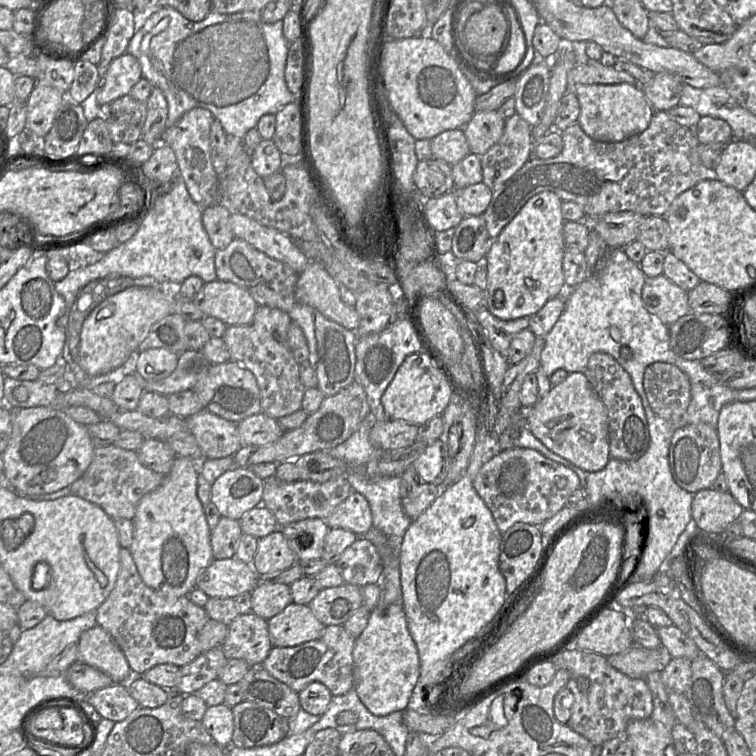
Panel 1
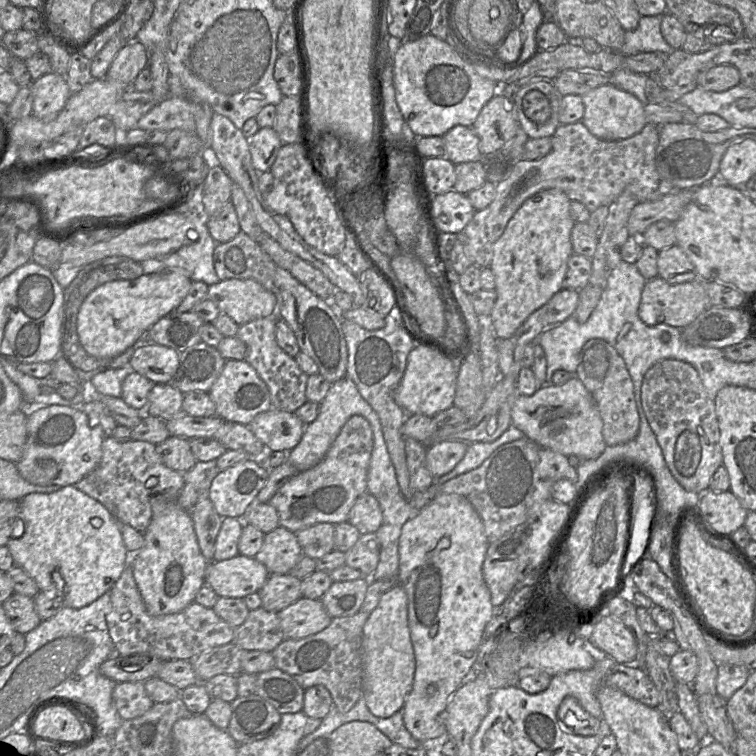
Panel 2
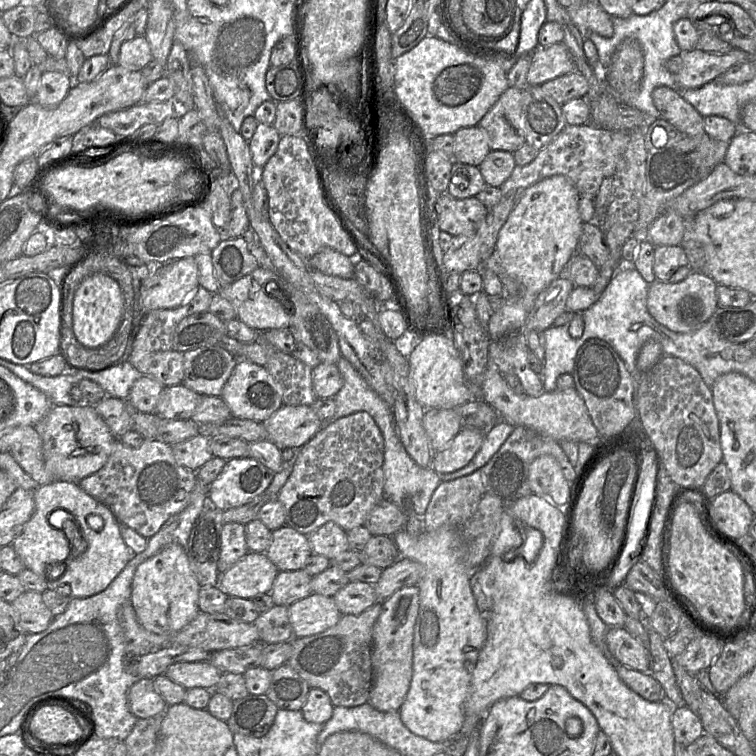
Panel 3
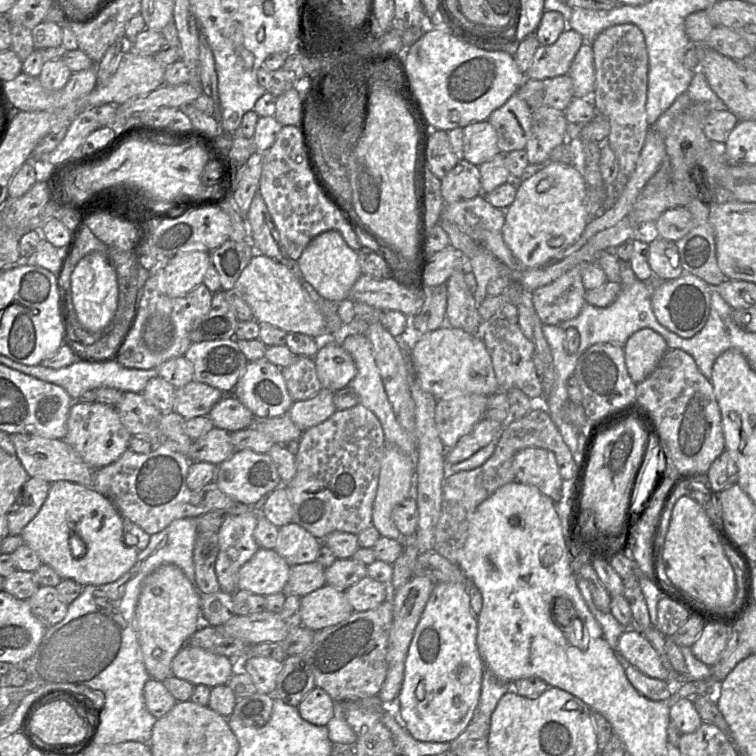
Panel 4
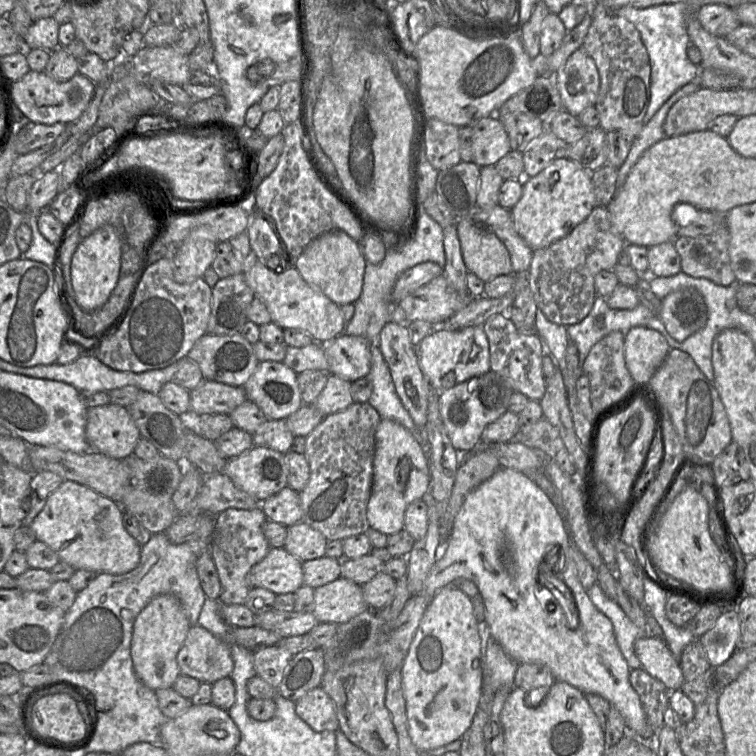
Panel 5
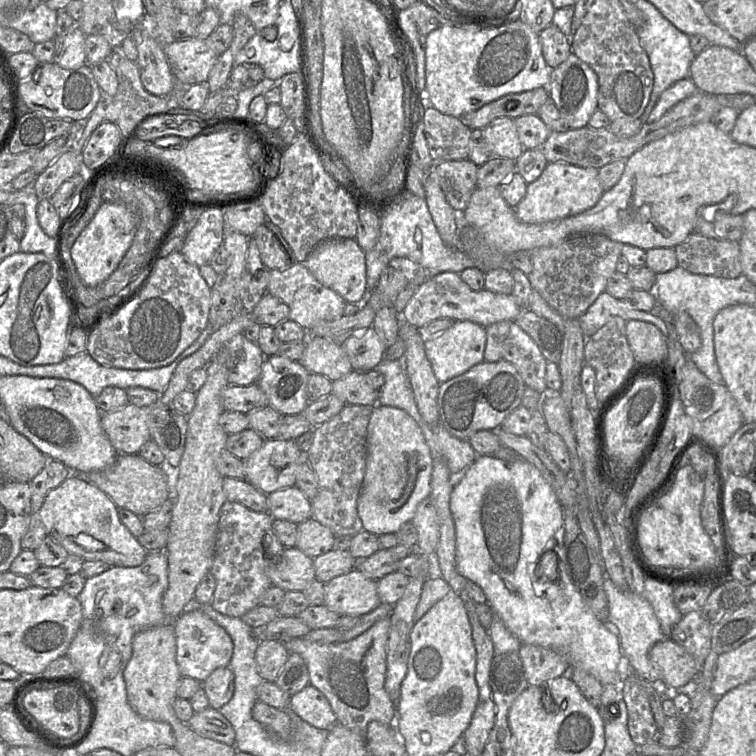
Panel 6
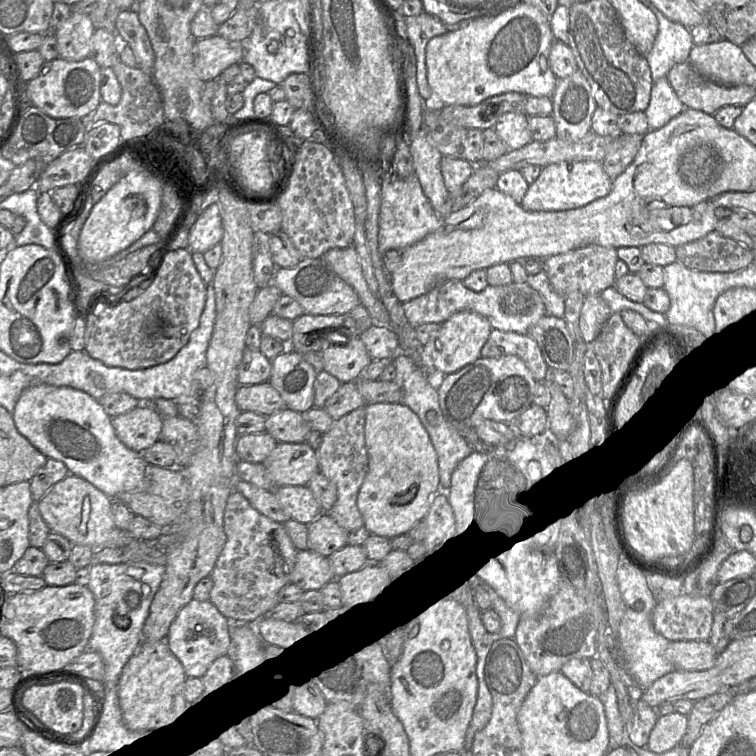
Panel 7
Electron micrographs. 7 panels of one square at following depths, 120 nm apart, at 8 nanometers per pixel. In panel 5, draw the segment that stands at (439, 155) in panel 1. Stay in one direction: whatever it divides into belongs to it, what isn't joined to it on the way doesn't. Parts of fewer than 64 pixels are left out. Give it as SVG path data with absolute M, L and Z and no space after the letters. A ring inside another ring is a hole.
M497 115L483 117L472 127L472 162L478 166L494 165L511 151L508 134Z

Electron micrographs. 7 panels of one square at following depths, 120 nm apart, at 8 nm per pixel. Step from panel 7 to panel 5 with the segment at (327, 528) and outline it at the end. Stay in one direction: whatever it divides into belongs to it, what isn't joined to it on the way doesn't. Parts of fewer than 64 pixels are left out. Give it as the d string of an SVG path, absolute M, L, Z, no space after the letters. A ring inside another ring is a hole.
M300 521L287 527L283 548L304 562L325 556L327 542L320 531Z

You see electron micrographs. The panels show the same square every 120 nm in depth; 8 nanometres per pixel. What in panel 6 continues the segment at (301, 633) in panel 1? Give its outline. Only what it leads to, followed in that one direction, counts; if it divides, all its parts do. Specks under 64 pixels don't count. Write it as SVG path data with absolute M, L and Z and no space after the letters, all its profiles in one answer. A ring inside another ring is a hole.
M358 569L337 576L325 584L324 604L340 616L363 616L381 604L377 580Z

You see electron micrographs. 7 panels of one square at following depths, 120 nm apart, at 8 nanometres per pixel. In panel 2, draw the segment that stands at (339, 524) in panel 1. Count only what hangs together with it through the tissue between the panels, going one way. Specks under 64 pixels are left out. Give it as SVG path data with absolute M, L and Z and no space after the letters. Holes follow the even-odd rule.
M369 492L359 496L350 510L348 522L361 534L376 533L383 522L378 500Z

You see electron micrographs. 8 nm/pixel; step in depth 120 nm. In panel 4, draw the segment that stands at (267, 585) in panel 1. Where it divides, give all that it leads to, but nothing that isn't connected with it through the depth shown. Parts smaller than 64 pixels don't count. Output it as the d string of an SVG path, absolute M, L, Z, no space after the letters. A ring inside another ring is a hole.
M317 561L290 566L288 581L280 593L302 597L325 586L325 569Z

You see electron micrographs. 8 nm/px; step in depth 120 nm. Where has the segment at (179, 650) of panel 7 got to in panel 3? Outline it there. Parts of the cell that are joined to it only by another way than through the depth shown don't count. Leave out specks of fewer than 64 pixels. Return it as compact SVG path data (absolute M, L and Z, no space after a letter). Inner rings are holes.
M209 661L176 662L171 664L164 675L185 689L206 688L213 690L222 672Z

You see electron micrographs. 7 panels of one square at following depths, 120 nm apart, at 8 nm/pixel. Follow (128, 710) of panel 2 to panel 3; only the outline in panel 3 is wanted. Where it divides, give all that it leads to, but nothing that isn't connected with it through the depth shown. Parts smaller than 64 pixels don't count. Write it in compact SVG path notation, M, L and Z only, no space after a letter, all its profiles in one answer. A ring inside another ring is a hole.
M150 678L139 679L129 688L127 702L130 711L138 719L153 717L168 706Z

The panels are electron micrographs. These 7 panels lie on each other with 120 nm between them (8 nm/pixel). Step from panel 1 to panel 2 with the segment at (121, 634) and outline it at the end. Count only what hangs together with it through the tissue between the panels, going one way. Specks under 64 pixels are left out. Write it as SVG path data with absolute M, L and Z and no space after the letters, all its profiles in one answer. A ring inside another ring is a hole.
M128 564L110 589L110 605L106 613L109 635L115 653L122 657L147 654L162 661L189 660L205 650L233 642L234 628L221 619L212 608L196 602L173 614L154 616L147 612L135 579Z

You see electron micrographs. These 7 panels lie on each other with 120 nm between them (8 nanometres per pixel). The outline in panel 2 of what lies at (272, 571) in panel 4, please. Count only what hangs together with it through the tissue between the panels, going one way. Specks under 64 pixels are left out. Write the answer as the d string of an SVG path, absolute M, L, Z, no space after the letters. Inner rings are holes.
M238 554L209 563L205 583L219 597L243 598L259 591L269 576L267 568L255 557Z

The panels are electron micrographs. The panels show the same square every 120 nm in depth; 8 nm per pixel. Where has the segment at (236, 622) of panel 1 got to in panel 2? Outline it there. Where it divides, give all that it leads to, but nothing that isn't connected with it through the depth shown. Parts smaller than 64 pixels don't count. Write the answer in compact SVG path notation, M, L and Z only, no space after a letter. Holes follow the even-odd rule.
M262 607L249 611L245 621L234 628L233 643L246 651L272 652L284 639L276 612Z

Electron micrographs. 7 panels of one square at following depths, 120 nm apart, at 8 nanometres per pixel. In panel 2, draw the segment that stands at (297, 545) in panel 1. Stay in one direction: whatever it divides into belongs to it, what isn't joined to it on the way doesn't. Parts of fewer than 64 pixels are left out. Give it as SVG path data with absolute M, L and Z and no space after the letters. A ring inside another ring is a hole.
M317 523L295 532L304 556L319 559L334 550L335 525Z

